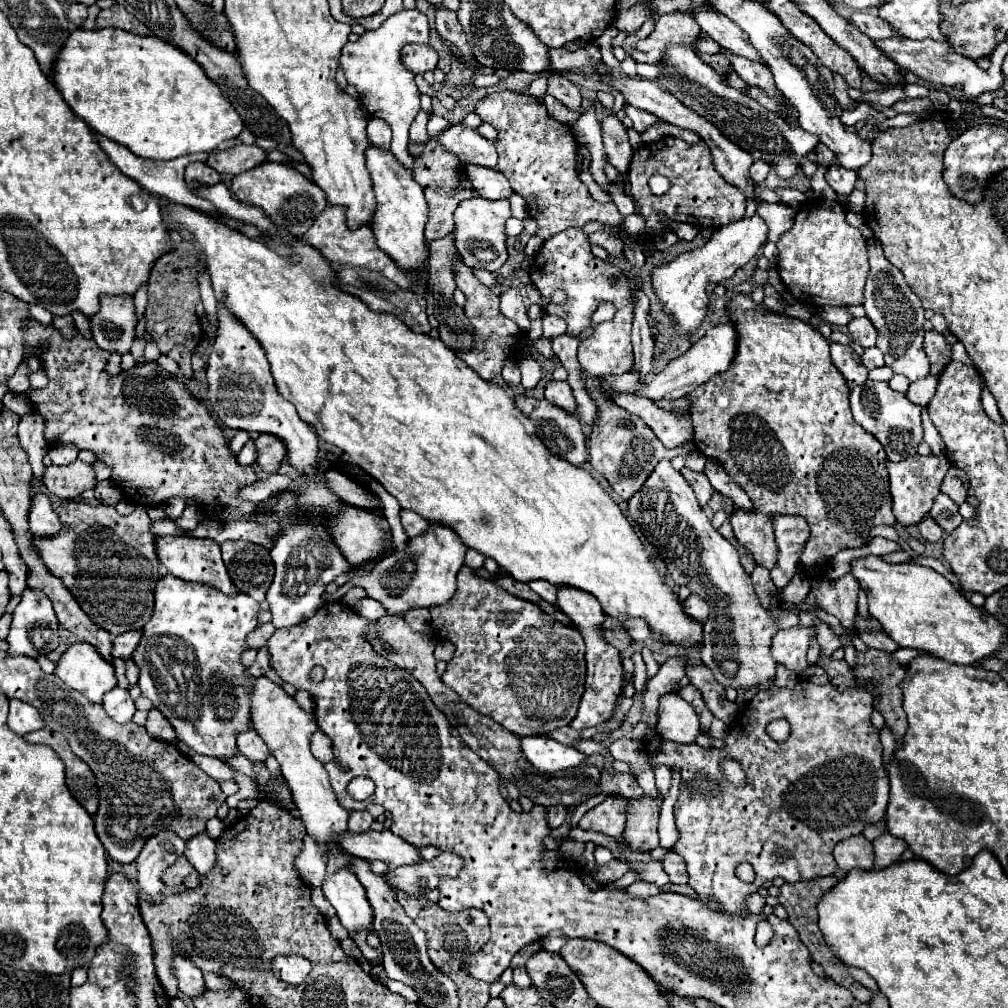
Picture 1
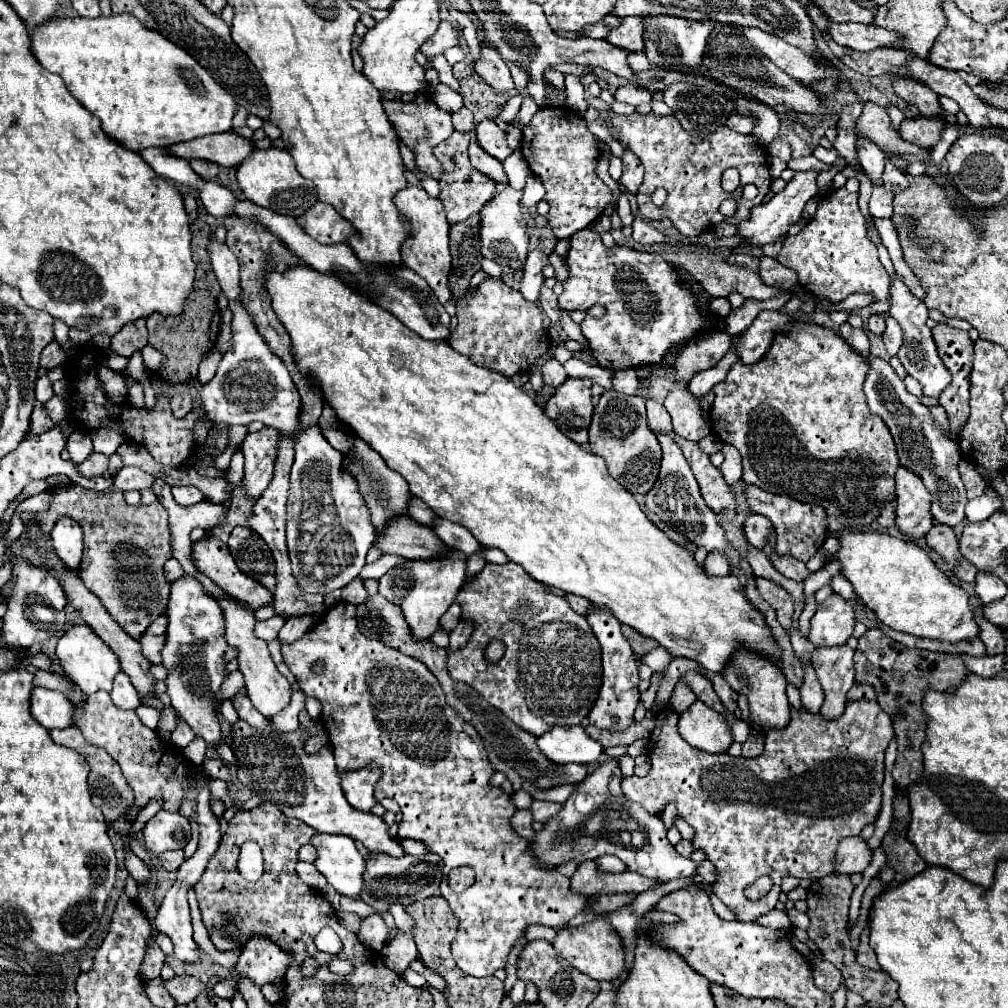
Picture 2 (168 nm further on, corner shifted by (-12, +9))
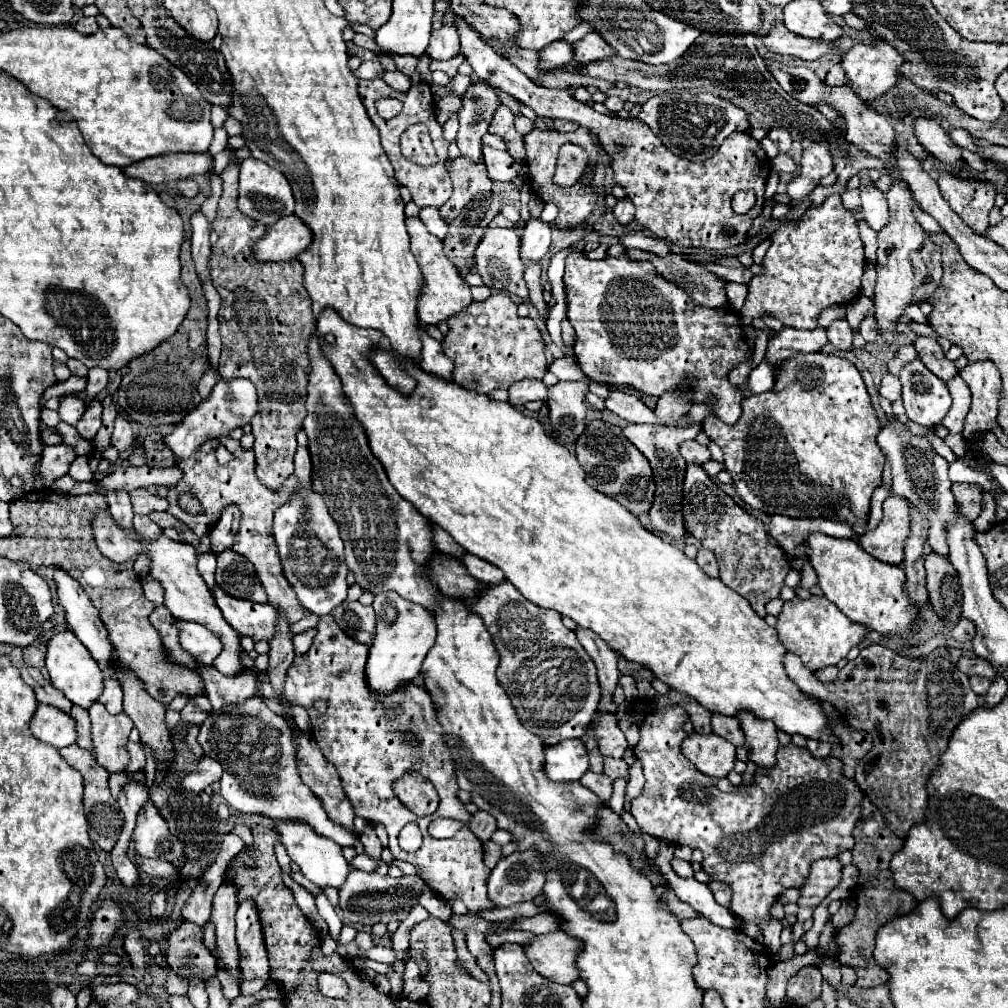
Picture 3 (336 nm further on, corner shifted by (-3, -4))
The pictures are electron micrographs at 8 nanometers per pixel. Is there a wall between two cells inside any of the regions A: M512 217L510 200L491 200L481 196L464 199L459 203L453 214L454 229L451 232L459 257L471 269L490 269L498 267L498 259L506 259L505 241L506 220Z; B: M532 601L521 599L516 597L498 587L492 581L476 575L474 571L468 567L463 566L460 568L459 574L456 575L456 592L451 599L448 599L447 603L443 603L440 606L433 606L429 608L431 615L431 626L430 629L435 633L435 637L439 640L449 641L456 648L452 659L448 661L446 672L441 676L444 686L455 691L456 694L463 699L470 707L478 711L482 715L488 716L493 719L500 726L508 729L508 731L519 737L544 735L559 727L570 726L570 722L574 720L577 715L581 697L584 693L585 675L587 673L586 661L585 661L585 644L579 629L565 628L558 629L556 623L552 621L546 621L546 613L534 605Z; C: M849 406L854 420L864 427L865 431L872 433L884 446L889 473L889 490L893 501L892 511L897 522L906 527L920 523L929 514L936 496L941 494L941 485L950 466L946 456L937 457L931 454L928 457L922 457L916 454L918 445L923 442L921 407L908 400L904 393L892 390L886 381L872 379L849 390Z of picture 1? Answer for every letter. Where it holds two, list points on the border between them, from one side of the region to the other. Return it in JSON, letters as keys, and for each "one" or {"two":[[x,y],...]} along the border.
{"A":"one","B":"one","C":{"two":[[916,454],[897,461],[887,461]]}}

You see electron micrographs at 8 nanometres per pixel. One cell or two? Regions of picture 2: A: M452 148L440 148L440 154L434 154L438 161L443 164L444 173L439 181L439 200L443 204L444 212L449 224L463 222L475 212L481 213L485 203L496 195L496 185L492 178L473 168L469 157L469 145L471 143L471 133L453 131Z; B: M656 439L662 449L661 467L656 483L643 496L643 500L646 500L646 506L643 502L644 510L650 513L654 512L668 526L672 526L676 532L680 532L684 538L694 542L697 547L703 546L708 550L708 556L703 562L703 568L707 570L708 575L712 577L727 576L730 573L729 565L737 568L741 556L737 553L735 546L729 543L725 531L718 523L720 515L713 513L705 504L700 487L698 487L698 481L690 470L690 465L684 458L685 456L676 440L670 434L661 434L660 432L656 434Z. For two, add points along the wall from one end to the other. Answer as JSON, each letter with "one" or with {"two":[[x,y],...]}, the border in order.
{"A":"one","B":{"two":[[708,551],[720,550],[730,563]]}}

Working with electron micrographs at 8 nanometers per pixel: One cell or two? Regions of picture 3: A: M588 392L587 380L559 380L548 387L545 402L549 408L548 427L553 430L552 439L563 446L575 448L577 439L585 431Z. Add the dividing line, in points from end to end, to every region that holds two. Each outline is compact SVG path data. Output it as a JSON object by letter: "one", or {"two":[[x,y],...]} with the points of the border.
{"A":"one"}

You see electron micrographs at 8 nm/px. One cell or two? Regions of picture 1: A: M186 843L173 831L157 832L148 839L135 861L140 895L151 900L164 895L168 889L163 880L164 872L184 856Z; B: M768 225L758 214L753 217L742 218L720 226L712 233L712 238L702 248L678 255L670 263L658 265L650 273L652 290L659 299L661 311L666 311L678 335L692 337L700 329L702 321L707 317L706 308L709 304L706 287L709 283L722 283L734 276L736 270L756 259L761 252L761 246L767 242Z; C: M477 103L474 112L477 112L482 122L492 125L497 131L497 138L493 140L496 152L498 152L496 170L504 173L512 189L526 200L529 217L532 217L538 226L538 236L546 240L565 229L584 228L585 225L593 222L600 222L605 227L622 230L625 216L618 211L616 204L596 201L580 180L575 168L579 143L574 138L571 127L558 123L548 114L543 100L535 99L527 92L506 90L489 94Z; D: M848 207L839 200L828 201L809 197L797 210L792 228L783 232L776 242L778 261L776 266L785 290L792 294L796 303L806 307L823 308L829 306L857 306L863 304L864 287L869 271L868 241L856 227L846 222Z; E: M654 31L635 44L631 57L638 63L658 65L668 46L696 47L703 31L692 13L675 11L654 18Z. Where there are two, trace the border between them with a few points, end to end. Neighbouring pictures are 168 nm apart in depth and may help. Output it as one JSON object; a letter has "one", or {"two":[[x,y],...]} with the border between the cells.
{"A":"one","B":"one","C":"one","D":"one","E":"one"}

